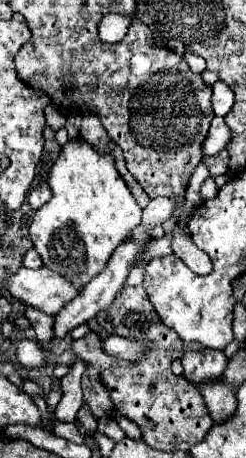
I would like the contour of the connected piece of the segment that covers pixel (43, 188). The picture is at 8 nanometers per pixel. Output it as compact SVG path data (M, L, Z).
M39 183L39 185L35 185L31 191L29 191L29 205L31 205L31 209L39 209L39 207L43 207L47 201L51 199L51 191L49 191L49 185L47 183Z

